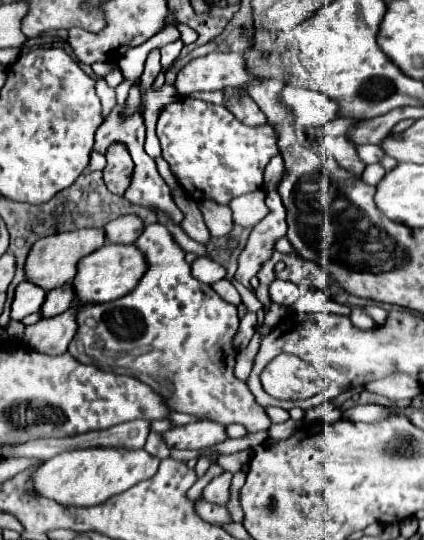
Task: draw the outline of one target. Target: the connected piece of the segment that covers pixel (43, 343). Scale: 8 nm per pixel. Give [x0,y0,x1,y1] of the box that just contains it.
[24,309,76,355]

